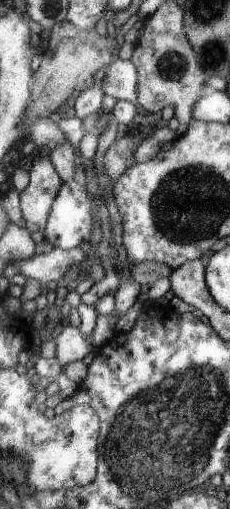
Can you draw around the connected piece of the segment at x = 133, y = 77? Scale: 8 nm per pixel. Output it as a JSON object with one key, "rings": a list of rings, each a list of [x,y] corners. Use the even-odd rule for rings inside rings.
{"rings":[[[115,59],[102,80],[104,94],[137,103],[138,69],[131,60]]]}

